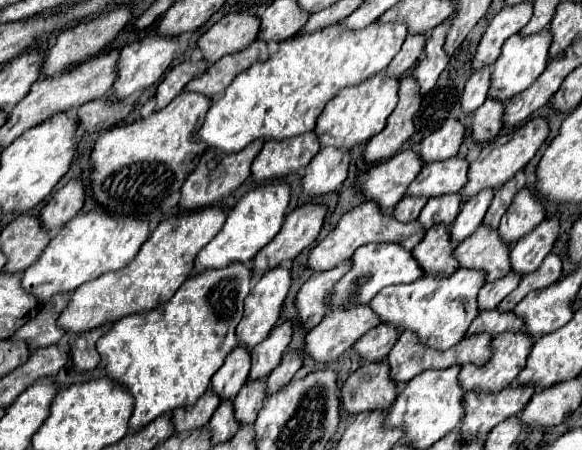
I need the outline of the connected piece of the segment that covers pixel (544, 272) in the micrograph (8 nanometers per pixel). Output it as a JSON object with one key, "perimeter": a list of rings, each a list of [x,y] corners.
{"perimeter":[[[549,253],[545,257],[545,261],[541,263],[541,267],[529,275],[525,275],[521,279],[521,283],[517,285],[517,289],[513,293],[509,293],[501,303],[499,303],[499,311],[513,311],[515,305],[531,291],[535,289],[543,289],[543,287],[549,287],[553,285],[563,273],[563,263],[561,263],[561,257],[557,253]]]}

